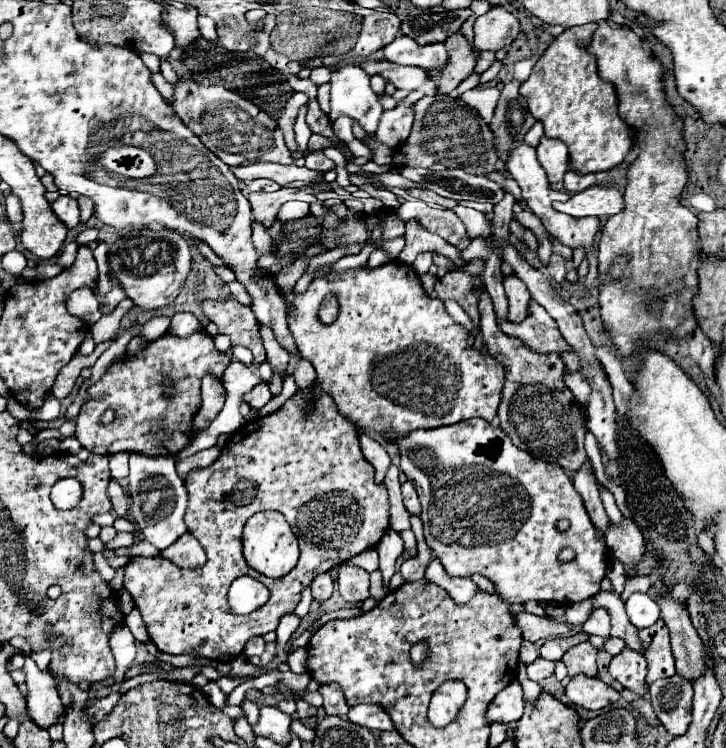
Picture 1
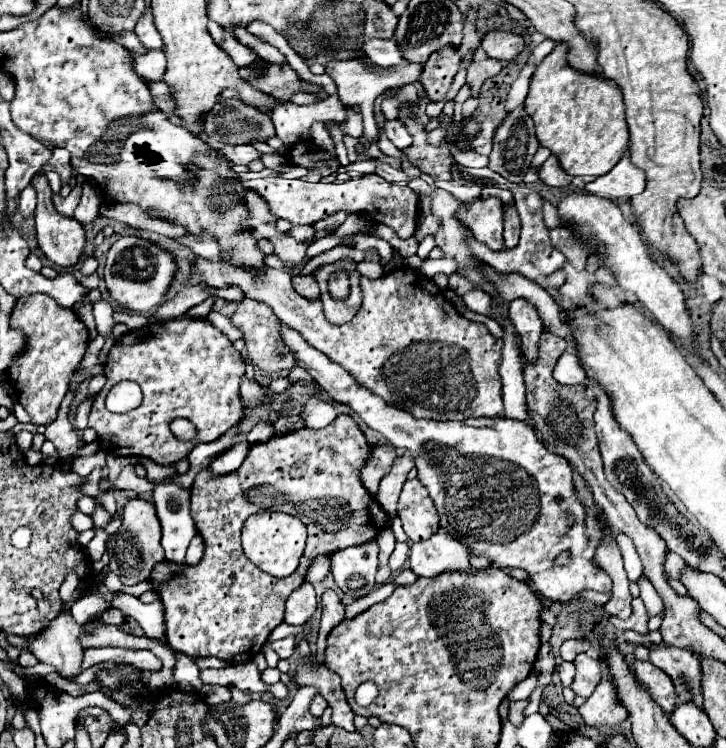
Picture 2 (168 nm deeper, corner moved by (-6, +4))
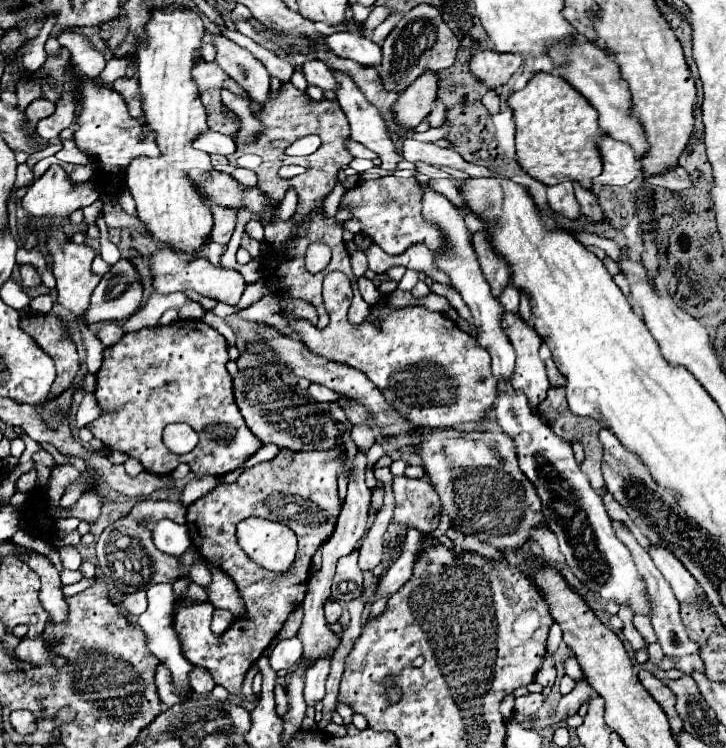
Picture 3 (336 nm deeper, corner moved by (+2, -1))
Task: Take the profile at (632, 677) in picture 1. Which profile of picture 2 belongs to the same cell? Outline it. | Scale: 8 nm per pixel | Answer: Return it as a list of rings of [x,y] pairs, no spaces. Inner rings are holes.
[[[636,661],[634,675],[640,679],[640,683],[648,687],[648,691],[652,693],[652,699],[662,707],[664,713],[669,715],[676,709],[676,691],[672,687],[672,679],[668,679],[664,671],[660,671],[658,667],[652,667],[652,663],[648,661]]]

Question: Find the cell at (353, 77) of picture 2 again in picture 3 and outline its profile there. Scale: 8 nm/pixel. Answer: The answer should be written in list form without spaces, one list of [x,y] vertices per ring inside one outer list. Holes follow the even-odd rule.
[[[306,60],[304,62],[304,76],[306,76],[308,84],[320,86],[322,90],[336,90],[338,88],[334,72],[322,60]]]

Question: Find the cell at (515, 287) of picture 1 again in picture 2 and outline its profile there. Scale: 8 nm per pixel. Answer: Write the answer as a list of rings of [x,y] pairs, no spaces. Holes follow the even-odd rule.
[[[514,299],[512,301],[512,325],[522,339],[524,359],[536,361],[538,359],[538,341],[544,331],[536,307],[532,307],[532,303],[528,303],[526,299]]]

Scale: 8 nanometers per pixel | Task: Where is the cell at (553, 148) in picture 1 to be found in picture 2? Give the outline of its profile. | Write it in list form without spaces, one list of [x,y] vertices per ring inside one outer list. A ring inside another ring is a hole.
[[[550,155],[546,159],[546,163],[540,167],[540,173],[538,173],[540,181],[550,185],[550,187],[568,187],[572,183],[572,177],[566,175],[556,159],[556,155]]]

